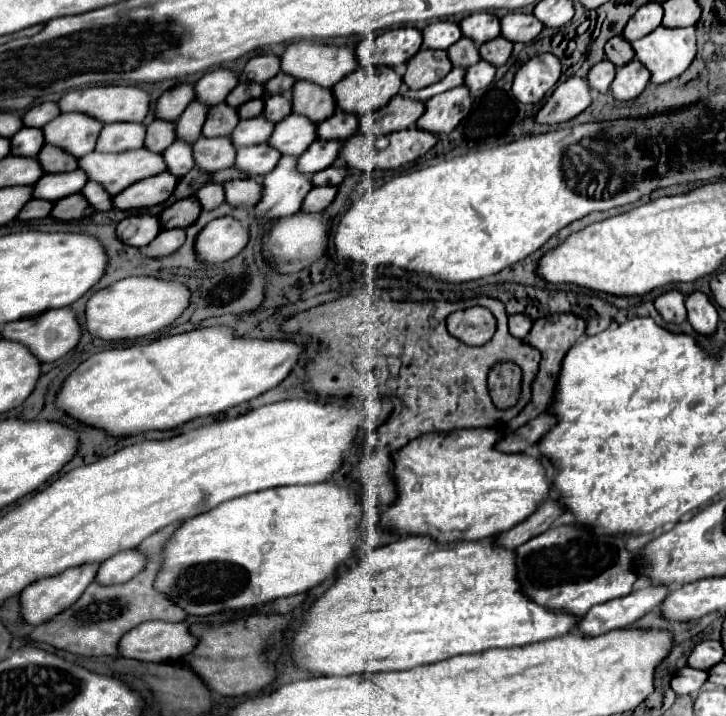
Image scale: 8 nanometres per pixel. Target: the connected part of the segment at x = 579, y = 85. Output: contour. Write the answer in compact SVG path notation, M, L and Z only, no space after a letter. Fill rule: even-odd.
M569 77L565 83L557 85L553 95L547 99L547 103L541 107L541 111L535 115L537 123L557 125L573 119L583 109L587 109L593 101L591 87L587 85L587 79L583 77Z

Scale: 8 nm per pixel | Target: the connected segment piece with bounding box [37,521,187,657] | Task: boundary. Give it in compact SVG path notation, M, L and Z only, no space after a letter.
M183 521L173 523L173 525L169 525L169 527L161 529L161 531L157 531L155 535L151 535L149 539L143 541L143 545L141 545L139 549L143 549L143 551L147 553L147 567L145 567L137 577L133 577L133 579L127 581L127 583L119 583L119 585L99 585L99 583L91 583L91 585L85 589L85 593L83 593L71 607L67 607L65 611L57 613L55 617L51 617L49 621L45 621L45 623L41 623L41 625L37 627L37 641L39 641L39 643L49 643L49 645L53 645L55 649L71 651L71 653L75 653L75 655L85 655L85 657L113 655L113 657L115 657L115 655L119 655L119 649L117 649L119 637L123 637L125 631L131 631L133 627L137 627L137 625L141 625L141 623L145 623L145 621L153 621L153 619L171 621L171 623L185 621L187 615L183 613L183 609L179 609L179 605L175 605L165 593L159 593L159 591L155 589L155 585L153 585L153 583L155 583L155 577L157 577L157 573L159 573L159 569L161 569L161 565L163 565L163 549L165 549L167 541L171 539L175 525L181 525L181 523L183 523Z

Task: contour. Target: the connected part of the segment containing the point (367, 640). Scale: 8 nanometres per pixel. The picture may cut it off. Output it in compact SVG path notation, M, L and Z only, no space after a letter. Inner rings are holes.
M411 535L365 555L343 571L305 615L293 647L297 665L321 675L405 671L455 655L553 639L575 631L579 619L555 617L555 613L539 609L535 601L527 601L519 593L519 581L515 581L515 549L503 547L497 535L477 541L441 543L429 535Z

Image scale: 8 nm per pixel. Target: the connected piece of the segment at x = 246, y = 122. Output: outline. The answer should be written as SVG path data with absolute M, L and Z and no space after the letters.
M255 117L255 119L241 119L235 131L231 133L235 147L247 147L265 143L267 137L271 137L271 129L275 129L273 121L267 121L267 117Z

